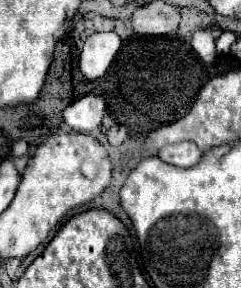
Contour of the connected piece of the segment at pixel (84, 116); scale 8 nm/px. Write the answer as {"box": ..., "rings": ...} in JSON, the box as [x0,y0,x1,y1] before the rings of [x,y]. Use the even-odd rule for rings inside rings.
{"box":[63,95,105,133],"rings":[[[85,95],[69,103],[63,111],[63,121],[79,133],[91,133],[101,125],[105,113],[105,101],[99,95]]]}

